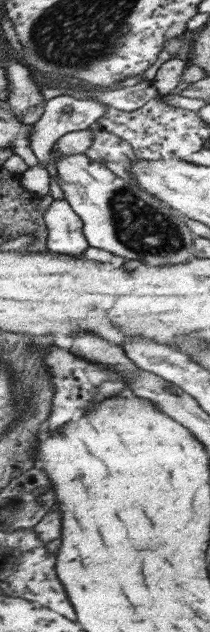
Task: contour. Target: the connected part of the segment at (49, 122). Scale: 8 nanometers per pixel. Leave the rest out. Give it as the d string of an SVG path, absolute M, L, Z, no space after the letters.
M56 96L48 100L45 105L45 111L39 121L32 128L32 136L30 136L30 148L35 154L38 162L46 163L52 178L58 182L57 166L50 164L51 152L55 148L55 144L62 136L81 130L89 129L94 122L99 122L107 114L107 108L104 104L95 100L78 100L74 96Z

